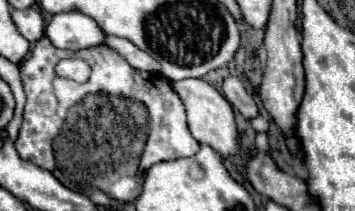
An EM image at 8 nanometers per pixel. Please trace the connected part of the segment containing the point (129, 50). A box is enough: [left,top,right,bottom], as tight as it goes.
[106,37,160,73]

